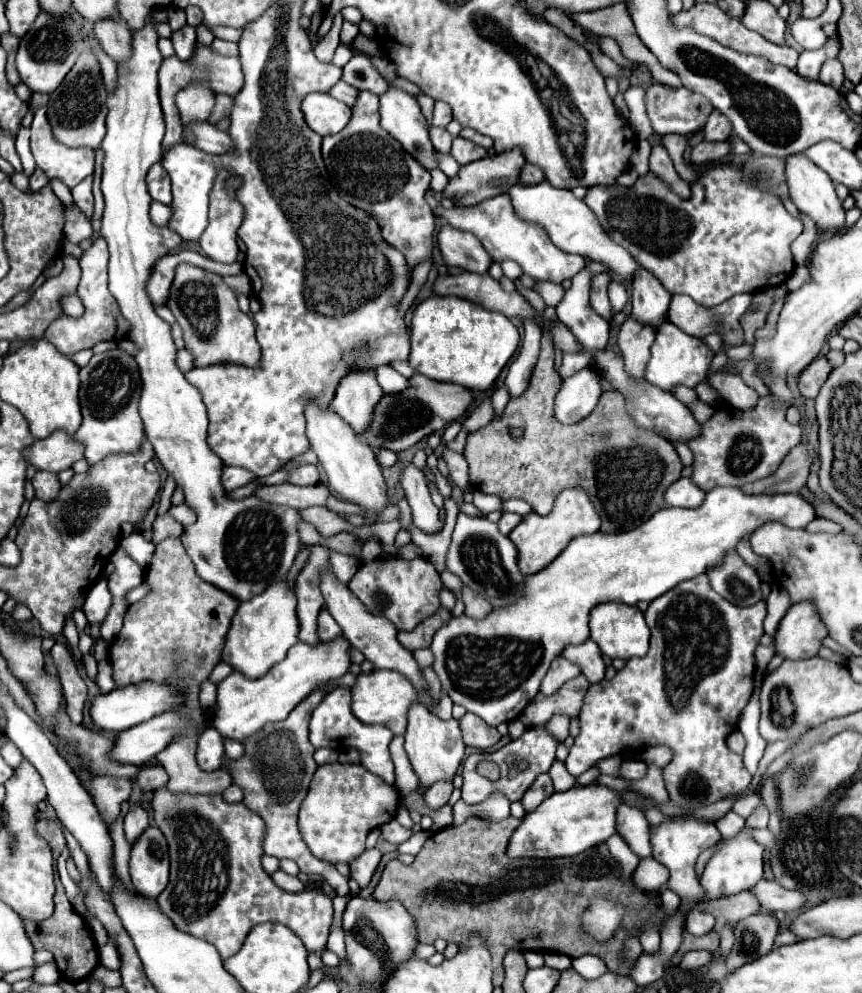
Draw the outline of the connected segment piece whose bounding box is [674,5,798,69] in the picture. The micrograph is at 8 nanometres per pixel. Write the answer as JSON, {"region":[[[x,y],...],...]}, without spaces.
{"region":[[[696,5],[692,7],[690,11],[684,11],[684,13],[678,13],[674,15],[674,23],[676,25],[690,25],[692,29],[696,29],[698,33],[706,33],[710,39],[726,45],[726,47],[732,47],[740,53],[752,53],[752,55],[760,55],[760,57],[766,57],[768,61],[772,63],[780,63],[780,65],[786,65],[788,69],[794,69],[796,67],[796,59],[798,59],[798,51],[794,51],[792,47],[778,47],[770,41],[766,41],[762,35],[746,29],[742,25],[740,19],[734,19],[730,15],[726,15],[722,9],[714,7],[714,5]]]}

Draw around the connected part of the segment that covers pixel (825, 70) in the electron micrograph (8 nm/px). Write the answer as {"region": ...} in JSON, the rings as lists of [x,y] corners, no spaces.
{"region":[[[828,59],[828,61],[822,65],[822,71],[820,71],[820,81],[838,89],[838,87],[844,83],[842,63],[840,63],[838,59]]]}

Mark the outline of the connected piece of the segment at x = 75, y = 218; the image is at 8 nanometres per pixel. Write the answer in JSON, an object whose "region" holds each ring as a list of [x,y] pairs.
{"region":[[[66,207],[66,225],[64,225],[64,235],[70,243],[80,243],[86,237],[92,237],[92,225],[90,219],[80,211],[80,209],[70,209]]]}

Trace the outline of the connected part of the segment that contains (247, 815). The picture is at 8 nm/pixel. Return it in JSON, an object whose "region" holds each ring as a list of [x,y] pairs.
{"region":[[[166,787],[152,795],[154,823],[164,833],[170,851],[170,883],[162,895],[158,895],[160,909],[174,921],[180,931],[212,943],[222,959],[234,955],[250,929],[258,923],[276,921],[290,927],[304,943],[308,953],[320,953],[326,949],[328,929],[332,923],[332,899],[320,891],[286,893],[272,877],[262,869],[262,839],[266,825],[258,813],[244,807],[244,803],[226,803],[222,795],[172,795]]]}

